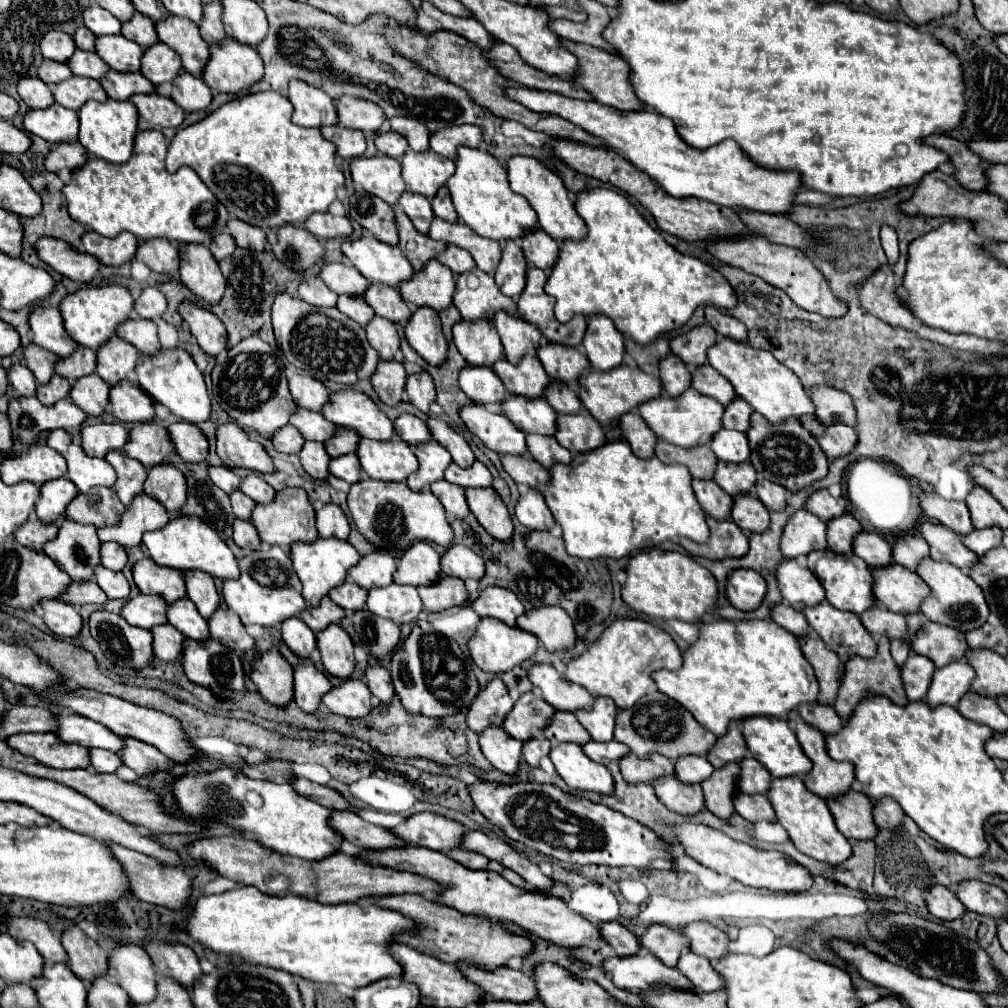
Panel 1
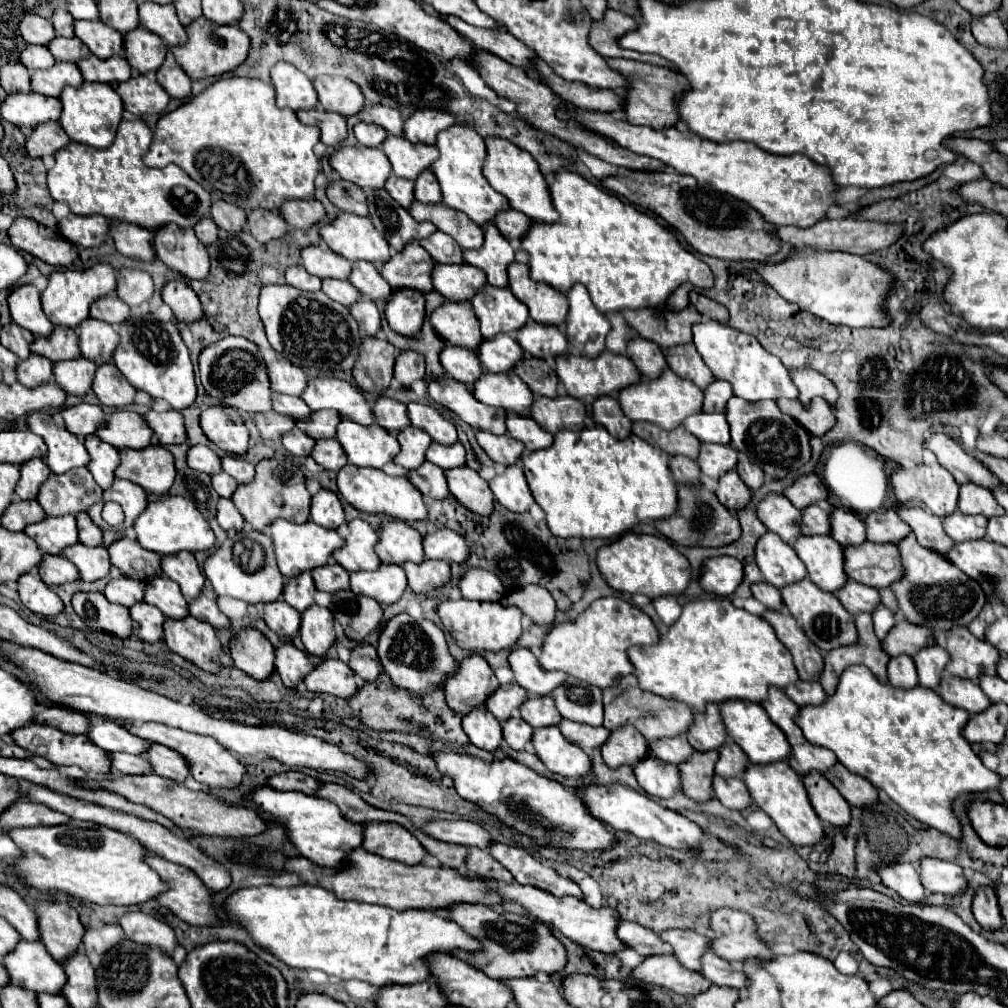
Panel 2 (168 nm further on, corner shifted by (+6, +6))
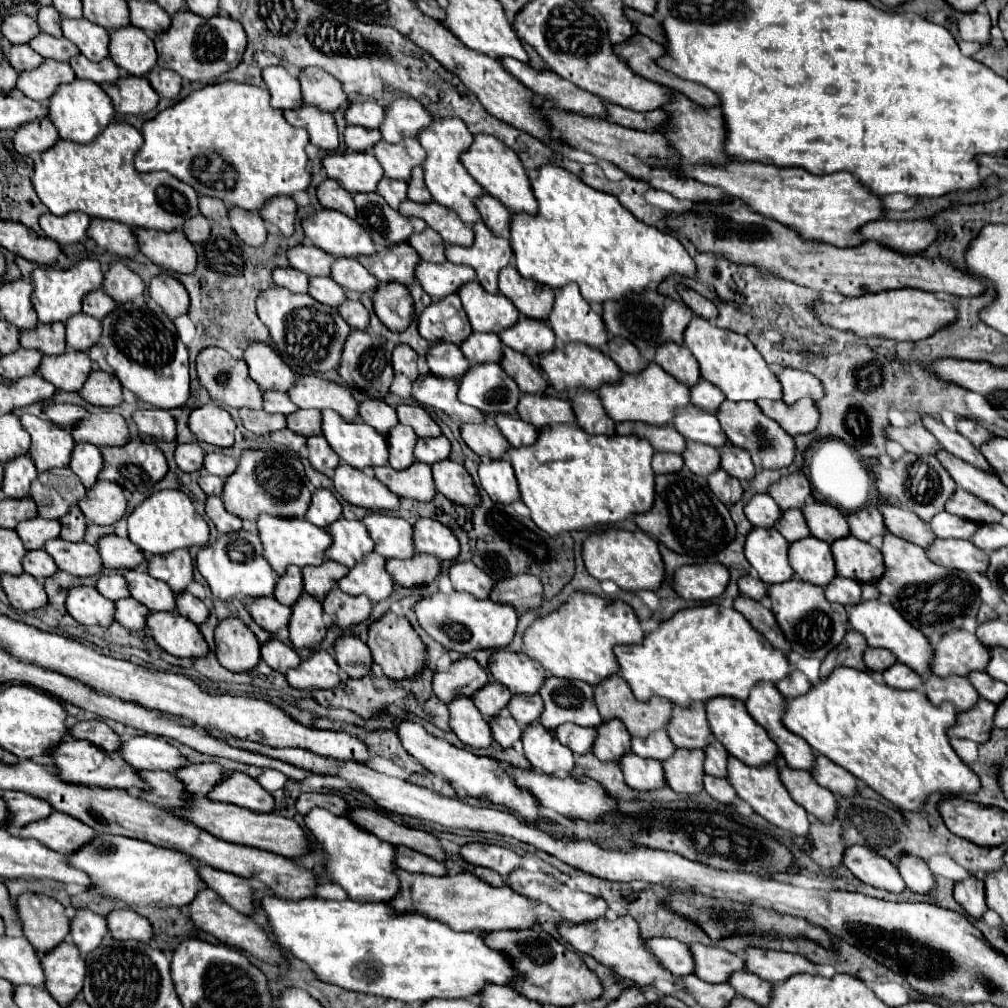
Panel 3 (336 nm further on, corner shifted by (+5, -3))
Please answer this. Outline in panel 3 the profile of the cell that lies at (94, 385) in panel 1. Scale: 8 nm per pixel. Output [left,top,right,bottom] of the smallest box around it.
[38,349,92,391]

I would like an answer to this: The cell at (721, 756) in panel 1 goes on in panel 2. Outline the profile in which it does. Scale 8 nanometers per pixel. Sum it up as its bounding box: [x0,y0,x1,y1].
[687,702,725,750]

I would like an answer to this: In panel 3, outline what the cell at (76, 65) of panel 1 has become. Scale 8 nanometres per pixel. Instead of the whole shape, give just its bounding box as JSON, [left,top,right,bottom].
[30,33,80,61]

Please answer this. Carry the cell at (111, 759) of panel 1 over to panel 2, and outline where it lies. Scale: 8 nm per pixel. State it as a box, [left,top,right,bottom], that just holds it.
[111,754,153,776]

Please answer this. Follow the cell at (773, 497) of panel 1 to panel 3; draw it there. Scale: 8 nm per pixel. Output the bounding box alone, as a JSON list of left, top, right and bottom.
[722,447,756,485]

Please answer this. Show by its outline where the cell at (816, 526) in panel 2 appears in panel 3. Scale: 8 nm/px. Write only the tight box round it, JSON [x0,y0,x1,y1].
[776,509,810,543]

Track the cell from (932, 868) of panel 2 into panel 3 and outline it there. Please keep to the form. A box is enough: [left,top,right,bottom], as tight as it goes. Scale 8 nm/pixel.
[896,855,936,895]

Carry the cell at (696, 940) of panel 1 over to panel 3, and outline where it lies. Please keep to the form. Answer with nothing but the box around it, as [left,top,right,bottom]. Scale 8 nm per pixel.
[746,945,814,983]

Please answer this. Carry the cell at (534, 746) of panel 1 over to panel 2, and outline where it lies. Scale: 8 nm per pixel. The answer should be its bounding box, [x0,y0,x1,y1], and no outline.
[503,716,533,750]

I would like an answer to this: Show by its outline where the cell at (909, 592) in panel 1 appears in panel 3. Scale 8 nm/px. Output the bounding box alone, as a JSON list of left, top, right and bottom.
[832,535,884,583]

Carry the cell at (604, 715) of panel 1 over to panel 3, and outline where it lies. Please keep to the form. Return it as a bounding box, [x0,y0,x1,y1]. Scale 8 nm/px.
[540,677,602,729]

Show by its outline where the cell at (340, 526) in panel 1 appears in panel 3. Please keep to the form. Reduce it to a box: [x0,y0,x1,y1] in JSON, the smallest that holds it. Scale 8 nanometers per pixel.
[306,489,342,529]

